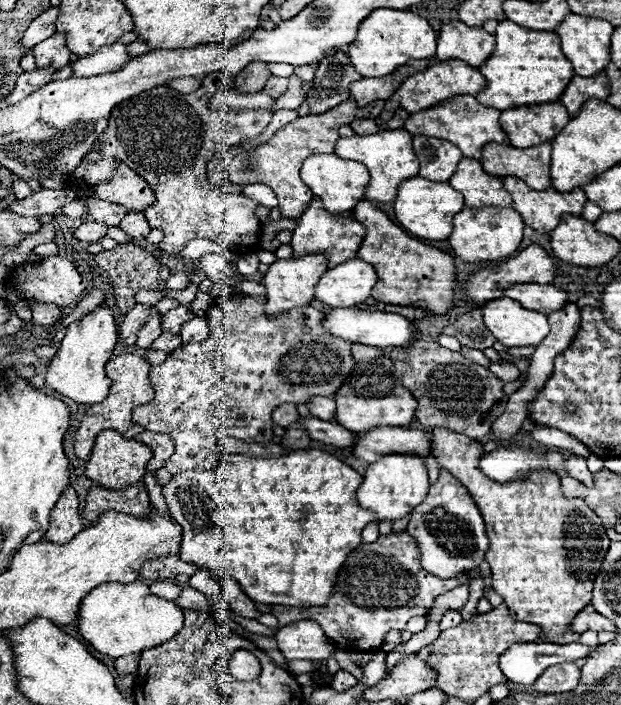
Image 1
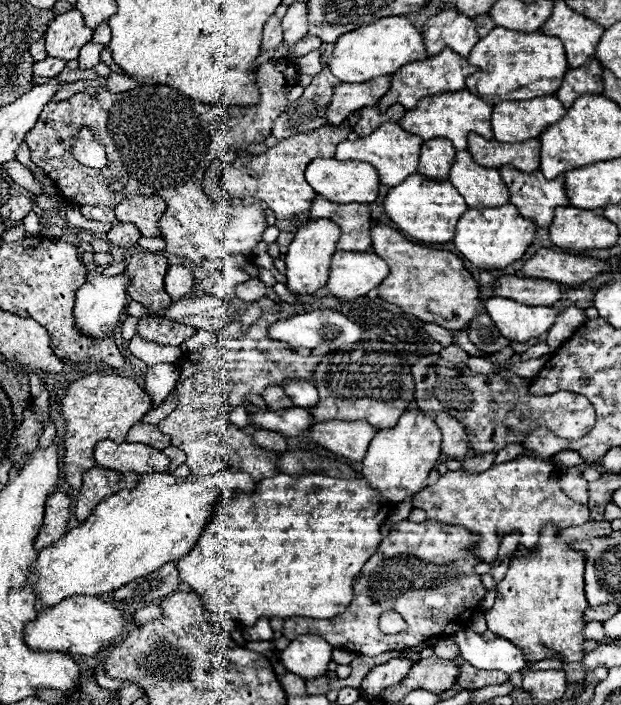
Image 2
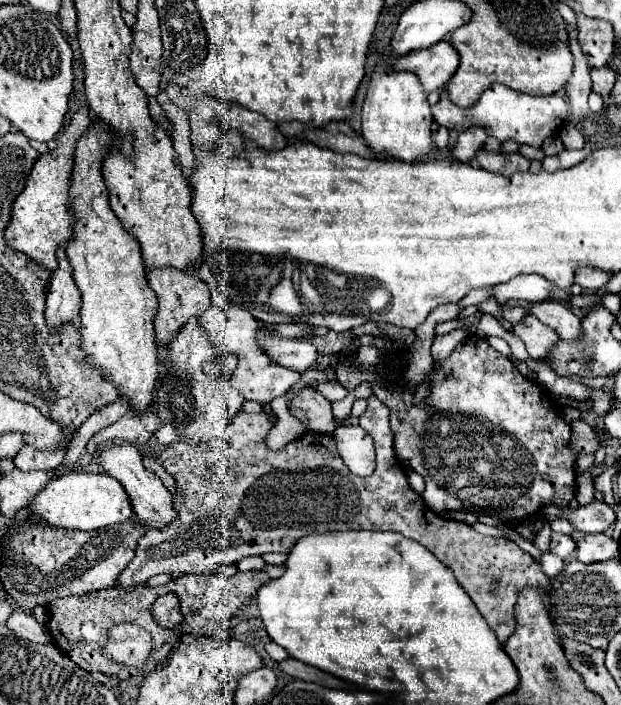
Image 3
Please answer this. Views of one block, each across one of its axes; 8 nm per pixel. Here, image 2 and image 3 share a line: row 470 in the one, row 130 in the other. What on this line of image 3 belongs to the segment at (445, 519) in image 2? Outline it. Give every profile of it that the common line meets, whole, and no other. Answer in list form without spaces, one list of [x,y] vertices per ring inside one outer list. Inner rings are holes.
[[[493,84],[486,90],[471,108],[458,108],[456,104],[450,102],[448,90],[440,90],[440,100],[438,104],[432,106],[432,116],[434,120],[456,132],[470,130],[472,126],[484,126],[488,130],[488,136],[498,138],[500,142],[514,140],[518,144],[528,144],[532,146],[534,140],[544,140],[548,138],[568,116],[568,104],[564,100],[564,94],[552,94],[552,96],[528,96],[522,92],[514,92],[502,84]]]

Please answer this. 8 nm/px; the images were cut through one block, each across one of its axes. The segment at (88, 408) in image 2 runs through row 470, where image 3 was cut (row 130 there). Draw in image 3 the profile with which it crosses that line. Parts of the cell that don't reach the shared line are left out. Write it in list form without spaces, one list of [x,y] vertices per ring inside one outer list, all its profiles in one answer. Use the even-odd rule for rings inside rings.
[[[86,106],[78,108],[78,112],[72,116],[70,124],[64,128],[64,132],[56,140],[56,148],[50,150],[46,156],[40,156],[36,164],[30,170],[30,176],[26,180],[24,190],[18,194],[16,202],[12,204],[12,216],[8,226],[4,228],[6,244],[26,254],[30,260],[38,262],[46,270],[56,270],[56,250],[72,236],[72,216],[68,212],[68,188],[70,188],[70,172],[74,166],[74,148],[80,136],[88,130],[92,124],[90,110]]]

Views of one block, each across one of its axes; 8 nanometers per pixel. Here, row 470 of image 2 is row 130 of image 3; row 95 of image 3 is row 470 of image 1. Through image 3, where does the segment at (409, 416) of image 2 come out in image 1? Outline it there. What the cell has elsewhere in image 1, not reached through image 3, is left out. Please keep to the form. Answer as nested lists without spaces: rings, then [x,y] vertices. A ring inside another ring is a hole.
[[[388,454],[378,462],[370,464],[364,482],[358,488],[358,502],[364,510],[370,510],[376,522],[382,520],[398,520],[408,516],[428,494],[428,472],[420,458],[416,456],[402,456],[402,454]]]

